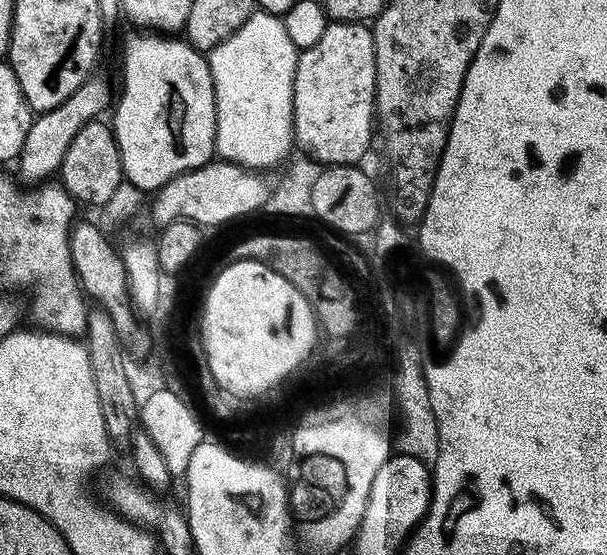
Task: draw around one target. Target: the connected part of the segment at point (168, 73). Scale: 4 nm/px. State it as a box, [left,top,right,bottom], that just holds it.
[111,33,217,192]

